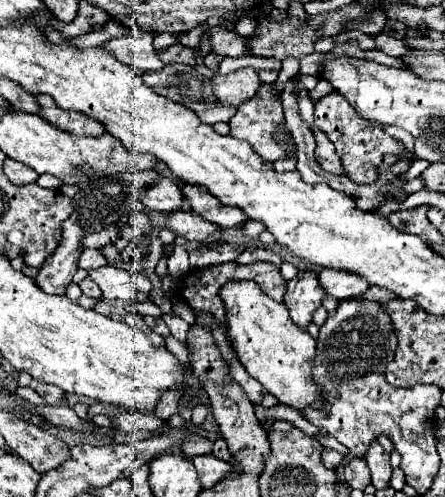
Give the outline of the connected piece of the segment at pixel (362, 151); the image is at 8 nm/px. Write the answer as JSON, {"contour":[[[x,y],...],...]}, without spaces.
{"contour":[[[335,91],[325,95],[315,103],[315,125],[329,137],[329,141],[335,145],[337,155],[341,157],[341,163],[345,167],[345,173],[355,183],[375,183],[377,181],[377,167],[381,165],[381,159],[385,155],[403,155],[407,153],[407,147],[393,139],[383,125],[369,123],[367,119],[361,119],[353,107],[349,107],[349,101],[341,99]]]}

